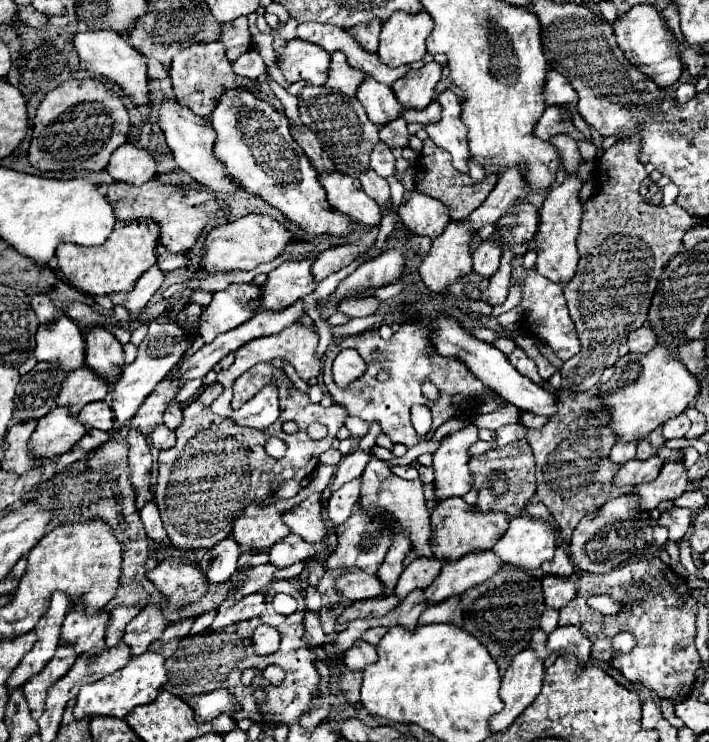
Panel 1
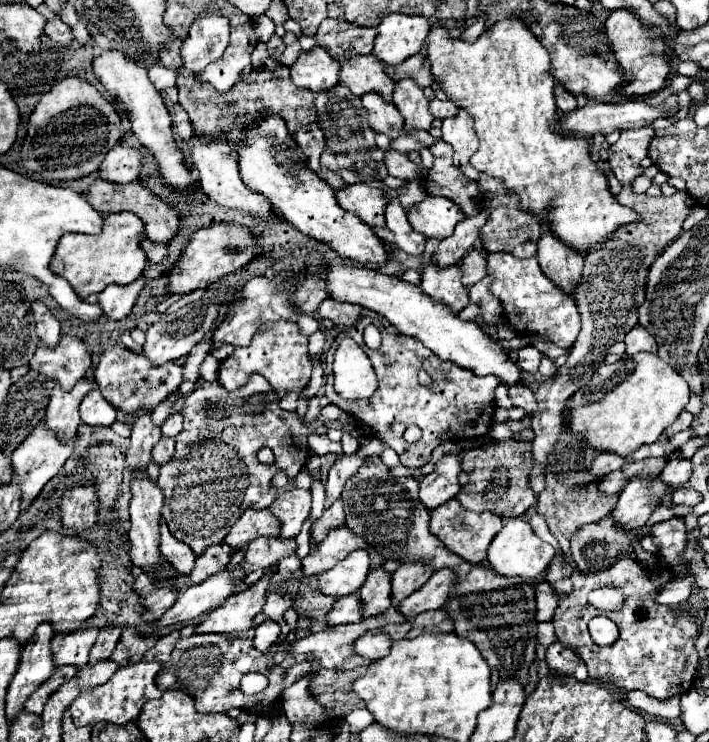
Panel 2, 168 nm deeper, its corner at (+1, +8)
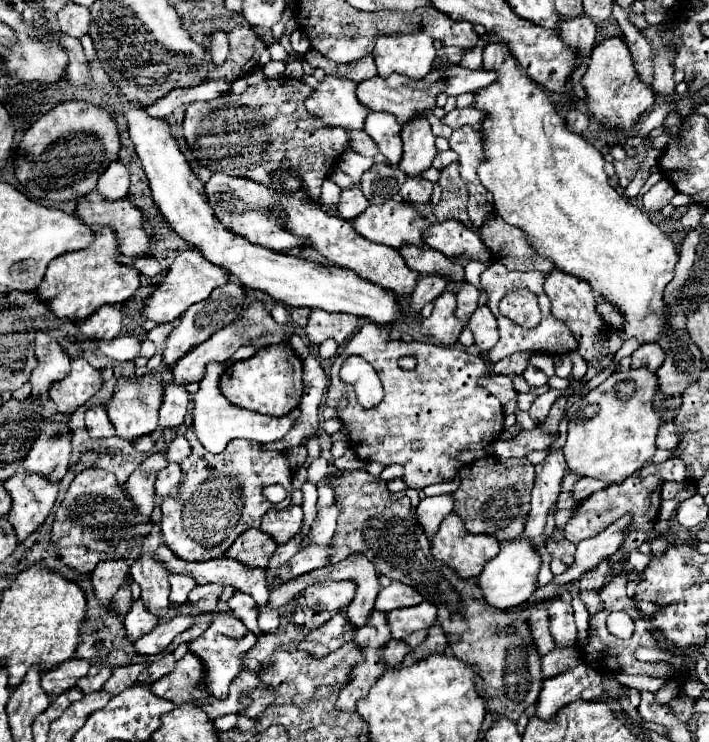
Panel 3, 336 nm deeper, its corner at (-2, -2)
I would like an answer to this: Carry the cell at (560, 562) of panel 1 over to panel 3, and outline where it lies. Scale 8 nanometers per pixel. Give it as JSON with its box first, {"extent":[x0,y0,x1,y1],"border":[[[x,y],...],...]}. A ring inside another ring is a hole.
{"extent":[547,597,577,647],"border":[[[557,597],[553,603],[547,603],[549,611],[549,629],[555,641],[555,647],[573,647],[577,641],[577,627],[573,621],[571,603]]]}

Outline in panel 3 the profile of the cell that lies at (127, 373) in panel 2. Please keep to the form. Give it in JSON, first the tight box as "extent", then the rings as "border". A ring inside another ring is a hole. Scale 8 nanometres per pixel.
{"extent":[107,375,163,441],"border":[[[143,375],[135,379],[117,379],[117,391],[113,399],[107,403],[107,413],[111,423],[117,429],[117,435],[127,441],[137,441],[143,435],[151,435],[157,429],[157,411],[161,405],[163,383],[159,383],[153,375]]]}

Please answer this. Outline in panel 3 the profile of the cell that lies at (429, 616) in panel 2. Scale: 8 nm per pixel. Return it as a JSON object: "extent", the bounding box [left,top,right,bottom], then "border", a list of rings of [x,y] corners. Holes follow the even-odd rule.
{"extent":[401,625,447,665],"border":[[[433,625],[433,627],[429,629],[429,637],[427,637],[419,647],[415,647],[415,649],[403,659],[401,665],[413,665],[413,663],[417,663],[417,661],[421,661],[421,659],[425,659],[425,657],[429,657],[429,655],[433,655],[433,653],[443,653],[443,651],[445,651],[445,645],[447,645],[447,639],[445,639],[443,629],[441,629],[439,625]]]}

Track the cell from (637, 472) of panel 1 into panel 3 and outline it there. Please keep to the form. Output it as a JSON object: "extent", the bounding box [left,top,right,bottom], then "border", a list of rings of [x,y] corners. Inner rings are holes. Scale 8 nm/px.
{"extent":[565,475,661,545],"border":[[[631,475],[629,479],[625,479],[625,483],[609,485],[607,489],[601,489],[601,491],[593,493],[589,499],[581,501],[577,511],[573,513],[573,519],[569,519],[565,525],[565,537],[577,545],[579,541],[583,541],[587,537],[599,535],[603,529],[607,529],[611,523],[615,523],[617,519],[621,519],[627,513],[631,515],[631,523],[627,527],[629,531],[649,531],[655,527],[659,507],[661,507],[661,479],[657,479],[653,475],[649,475],[649,477]]]}

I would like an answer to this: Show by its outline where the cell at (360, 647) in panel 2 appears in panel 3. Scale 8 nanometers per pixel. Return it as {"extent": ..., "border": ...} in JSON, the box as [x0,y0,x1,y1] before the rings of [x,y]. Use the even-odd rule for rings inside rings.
{"extent":[381,639,411,667],"border":[[[391,639],[391,643],[387,643],[387,647],[383,649],[381,657],[385,659],[387,667],[395,667],[403,661],[403,657],[411,651],[411,647],[405,643],[405,641],[397,641],[397,639]]]}

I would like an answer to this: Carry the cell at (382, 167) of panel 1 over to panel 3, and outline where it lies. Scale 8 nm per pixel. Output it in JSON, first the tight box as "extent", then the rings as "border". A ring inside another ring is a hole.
{"extent":[399,179,433,203],"border":[[[405,179],[399,193],[407,203],[429,203],[433,195],[433,183],[427,179]]]}

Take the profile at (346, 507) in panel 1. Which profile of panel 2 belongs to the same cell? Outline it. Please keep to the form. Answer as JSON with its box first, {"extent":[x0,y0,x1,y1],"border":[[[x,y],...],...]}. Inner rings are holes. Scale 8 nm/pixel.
{"extent":[312,499,344,543],"border":[[[338,499],[338,501],[334,501],[332,505],[330,505],[330,509],[326,509],[324,513],[322,513],[322,517],[316,521],[316,525],[312,527],[312,537],[314,537],[314,541],[316,543],[320,543],[324,537],[326,537],[326,533],[332,529],[332,527],[340,527],[340,525],[344,525],[344,505],[342,505],[342,499]]]}

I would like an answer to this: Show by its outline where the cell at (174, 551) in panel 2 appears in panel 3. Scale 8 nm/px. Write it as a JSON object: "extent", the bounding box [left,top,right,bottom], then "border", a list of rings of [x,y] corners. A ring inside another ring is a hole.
{"extent":[169,575,197,605],"border":[[[171,575],[171,577],[169,577],[169,583],[171,583],[171,597],[169,597],[169,599],[171,599],[171,603],[175,603],[175,605],[187,603],[189,591],[197,585],[195,579],[189,577],[189,575]]]}

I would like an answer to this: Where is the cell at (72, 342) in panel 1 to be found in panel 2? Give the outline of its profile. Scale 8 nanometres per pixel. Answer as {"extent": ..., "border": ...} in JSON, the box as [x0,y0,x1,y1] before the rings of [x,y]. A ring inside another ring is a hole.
{"extent":[30,335,92,391],"border":[[[62,335],[56,347],[48,347],[40,341],[34,357],[30,359],[32,369],[56,379],[66,391],[70,391],[74,383],[86,375],[90,365],[92,359],[84,341],[70,335]]]}

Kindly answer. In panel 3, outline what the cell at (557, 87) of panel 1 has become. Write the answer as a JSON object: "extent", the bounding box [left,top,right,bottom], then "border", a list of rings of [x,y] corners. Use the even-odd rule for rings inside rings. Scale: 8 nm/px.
{"extent":[565,109,589,135],"border":[[[571,109],[571,111],[565,115],[565,125],[567,125],[569,131],[581,135],[581,133],[587,129],[587,125],[589,125],[589,117],[587,117],[583,111],[579,111],[579,109]]]}

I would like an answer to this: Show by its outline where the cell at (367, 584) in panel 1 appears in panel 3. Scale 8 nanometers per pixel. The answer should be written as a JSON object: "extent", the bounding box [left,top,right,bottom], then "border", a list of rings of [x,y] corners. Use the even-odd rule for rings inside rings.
{"extent":[301,581,355,611],"border":[[[321,581],[307,587],[301,595],[313,611],[341,611],[353,601],[355,589],[355,583],[349,581]]]}

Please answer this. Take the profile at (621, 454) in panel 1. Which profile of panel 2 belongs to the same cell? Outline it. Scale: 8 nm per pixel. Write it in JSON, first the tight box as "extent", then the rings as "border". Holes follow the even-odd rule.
{"extent":[590,453,626,477],"border":[[[598,453],[598,457],[594,459],[590,471],[592,471],[596,477],[604,477],[604,475],[620,469],[624,463],[626,463],[626,457],[620,457],[620,455],[616,455],[616,453]]]}

